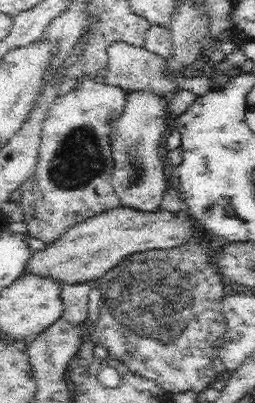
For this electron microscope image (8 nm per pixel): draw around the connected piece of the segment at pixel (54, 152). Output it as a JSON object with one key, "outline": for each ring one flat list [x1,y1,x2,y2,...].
{"outline":[[93,76,87,77,70,92,57,95,42,130,38,165,21,186,21,206,29,236,51,245,67,229,121,206,112,183,109,134,111,118,123,109,123,96,125,90]]}

